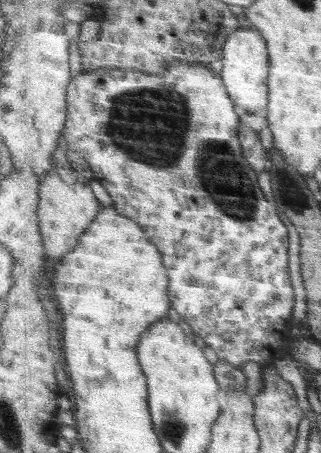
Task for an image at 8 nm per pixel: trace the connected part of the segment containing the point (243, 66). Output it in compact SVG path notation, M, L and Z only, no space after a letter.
M255 26L239 28L235 33L232 33L224 47L222 77L228 86L229 93L232 95L233 101L237 102L237 109L241 115L245 113L257 113L263 107L268 107L270 104L269 95L271 89L269 87L269 69L272 69L272 55L269 51L268 39L261 33L261 30Z

